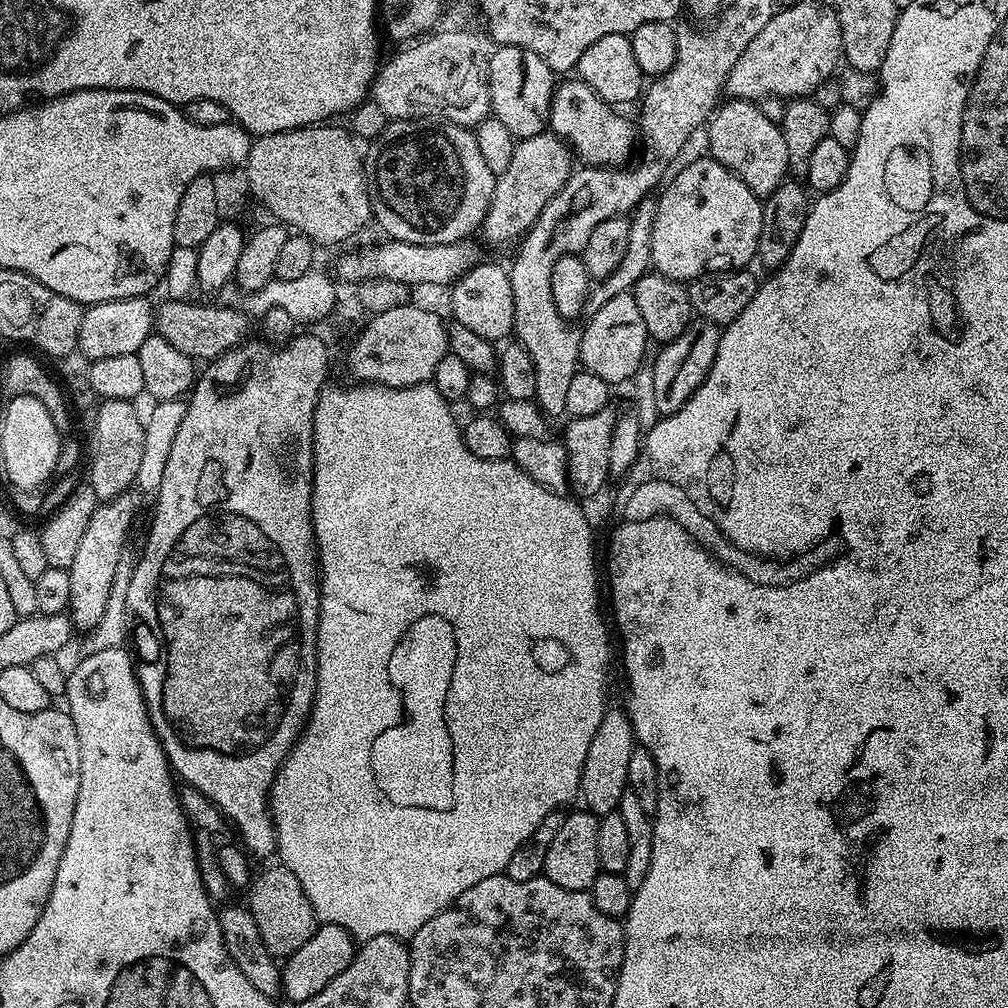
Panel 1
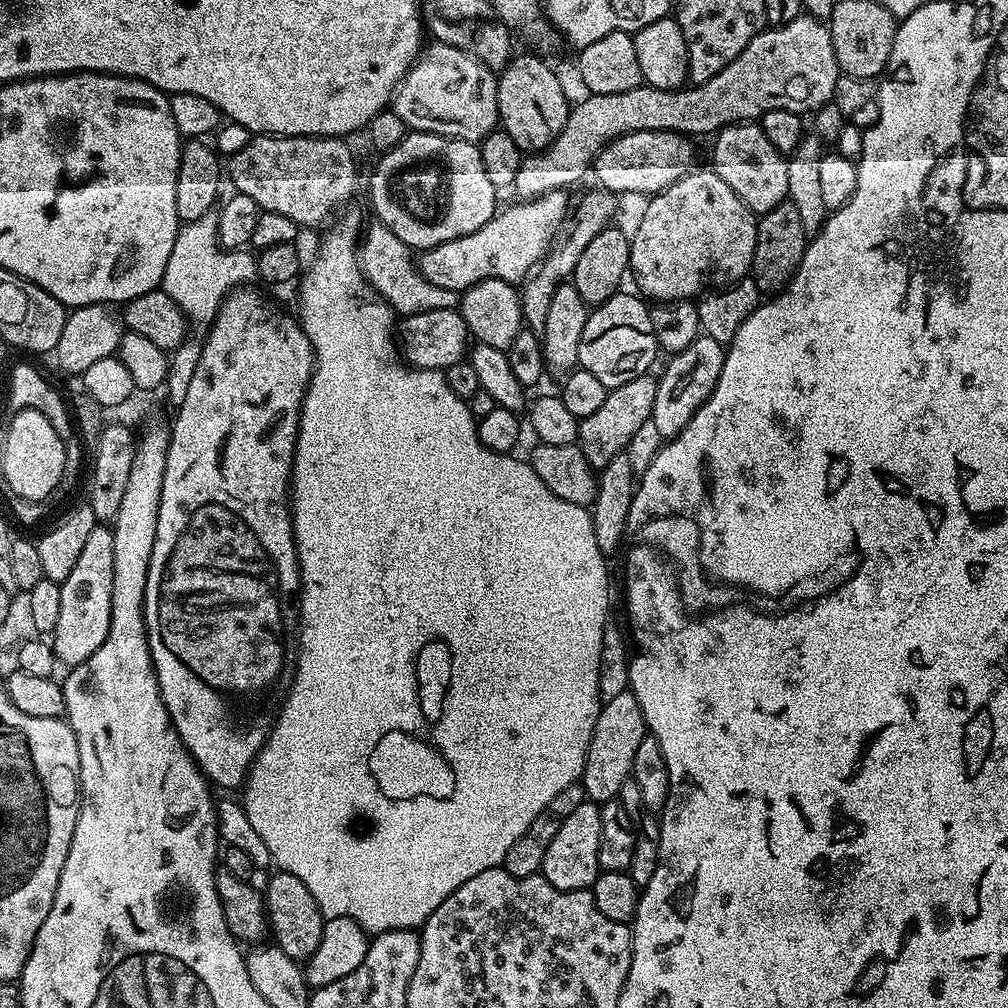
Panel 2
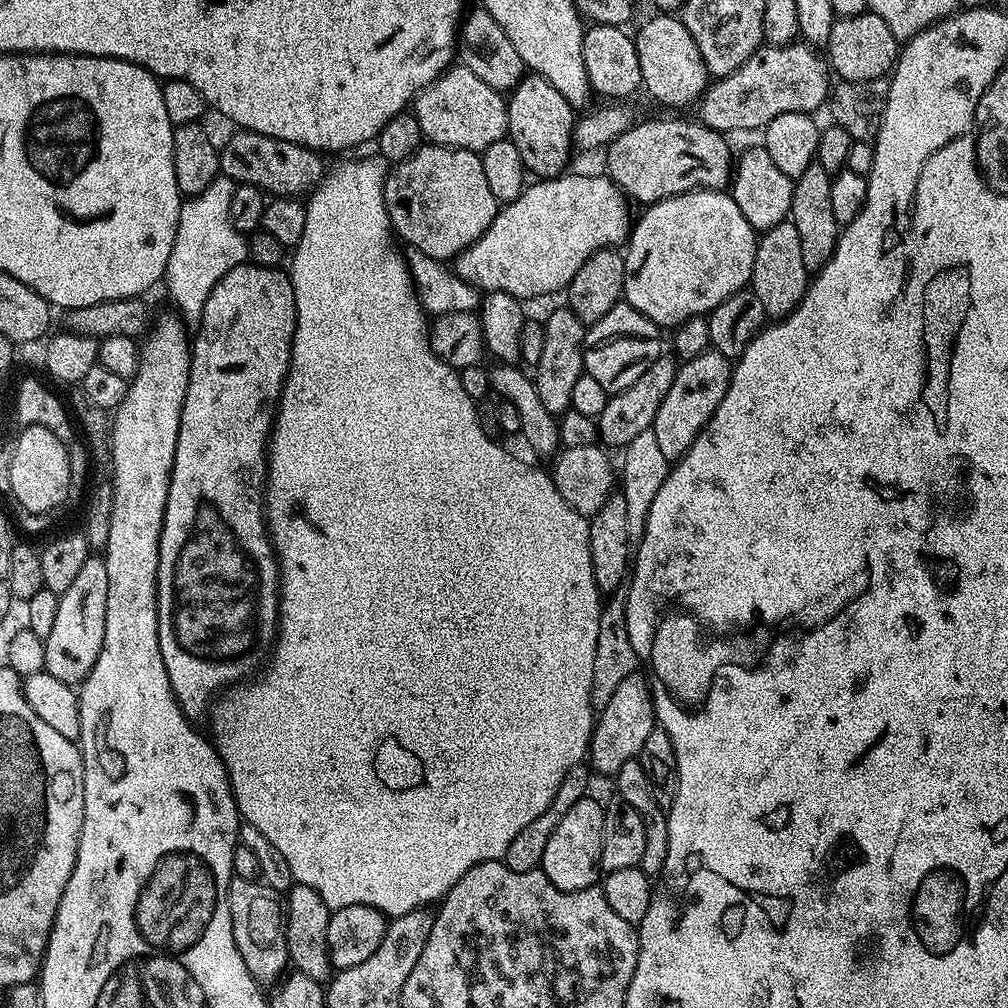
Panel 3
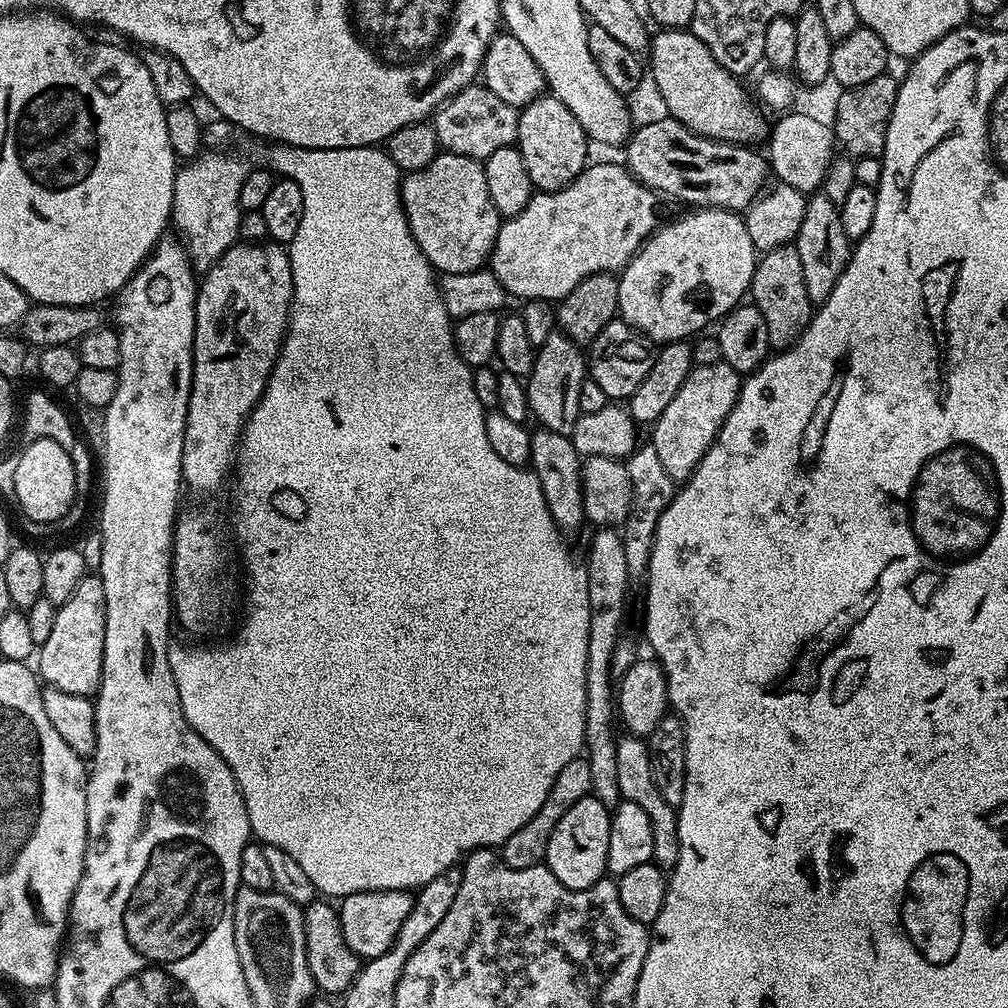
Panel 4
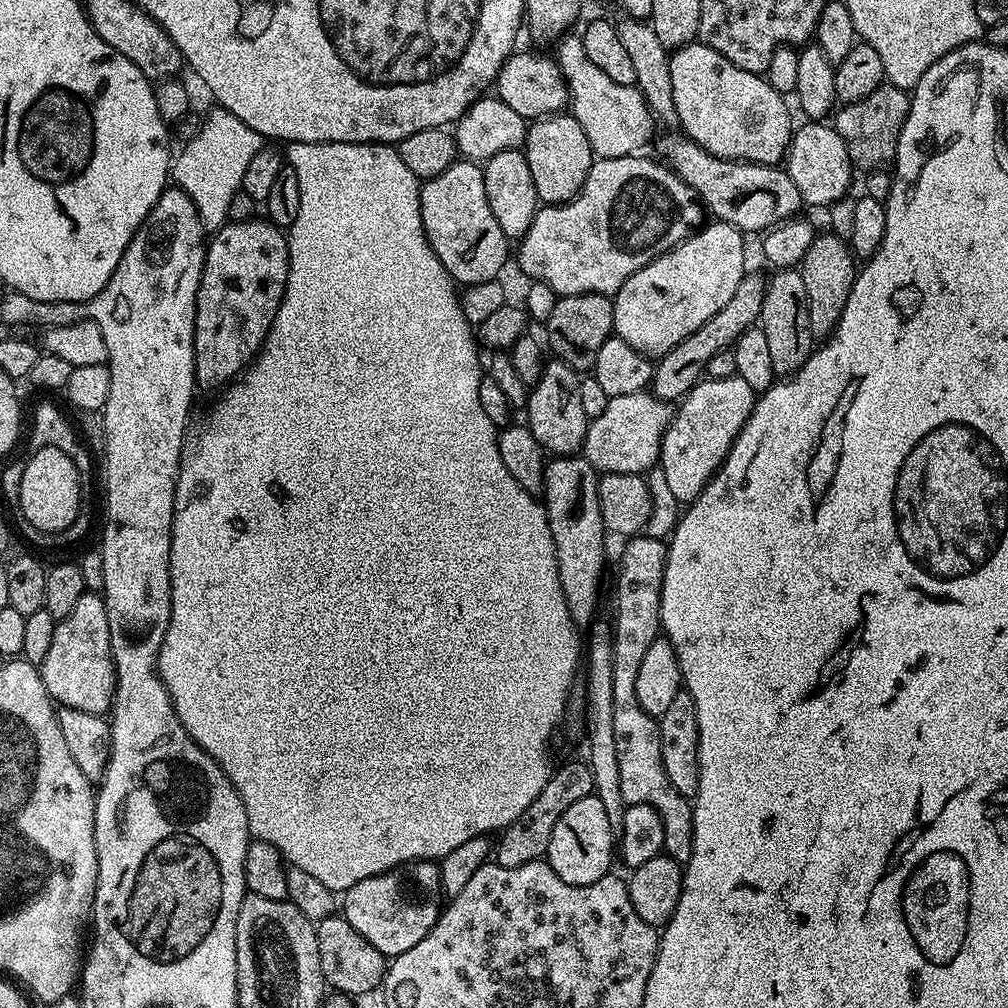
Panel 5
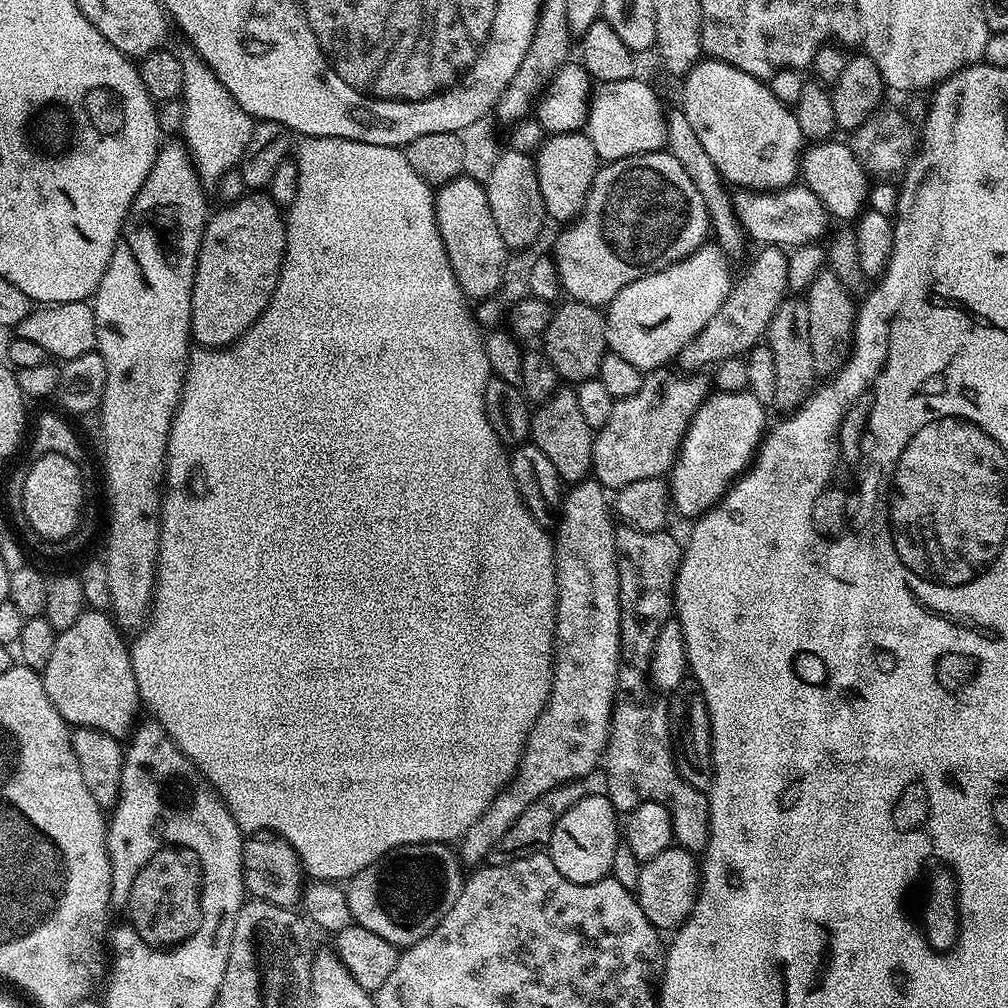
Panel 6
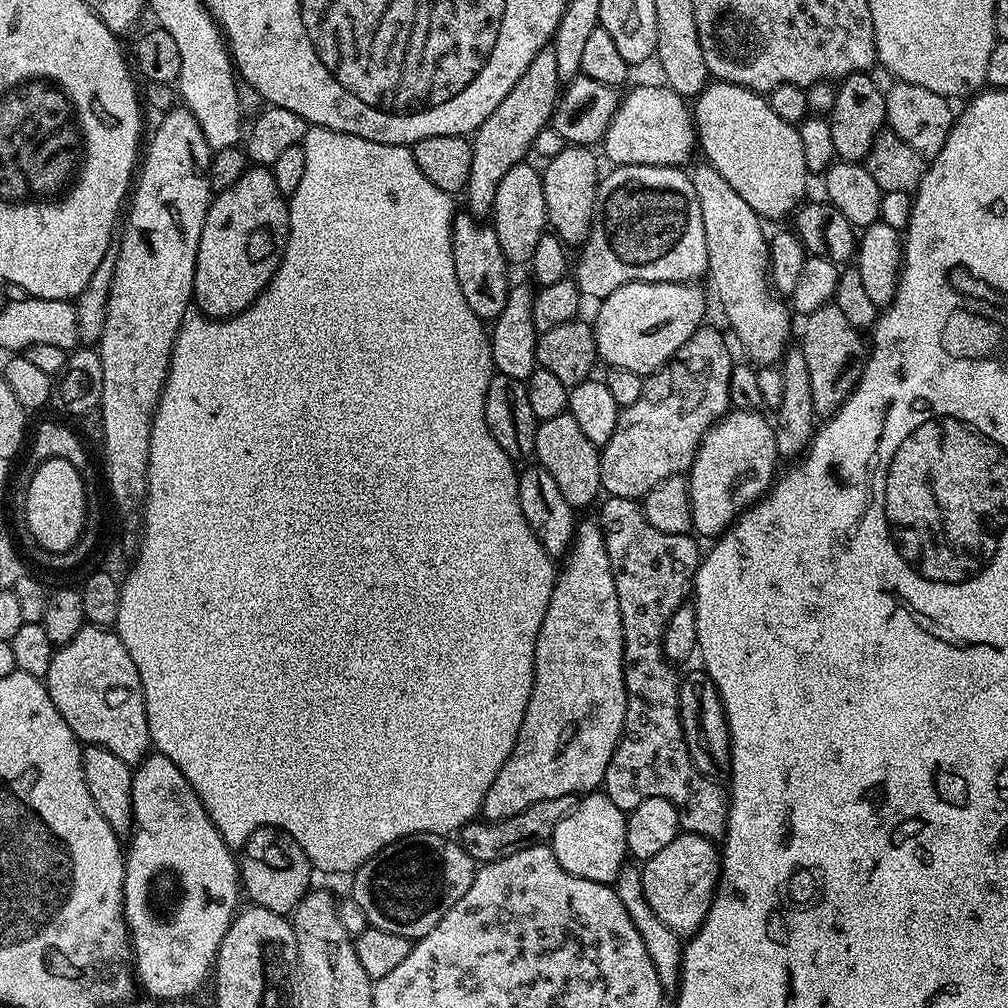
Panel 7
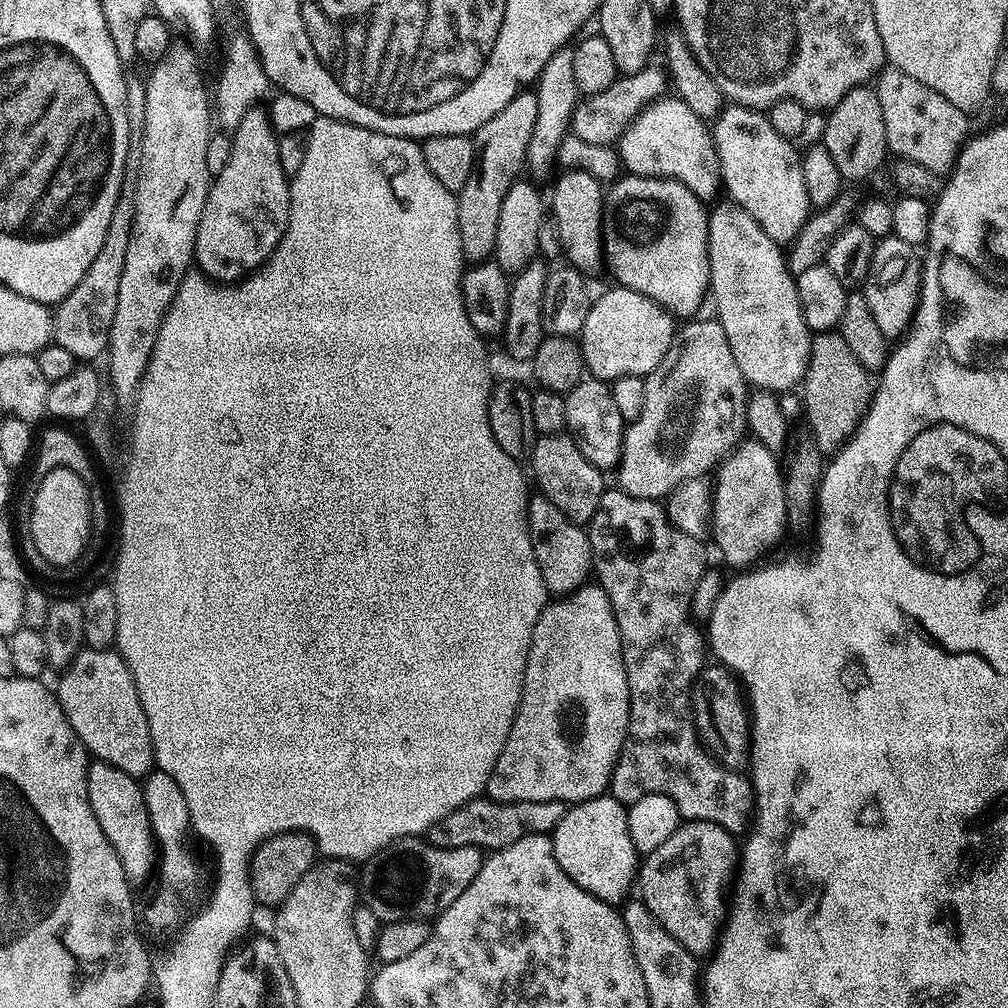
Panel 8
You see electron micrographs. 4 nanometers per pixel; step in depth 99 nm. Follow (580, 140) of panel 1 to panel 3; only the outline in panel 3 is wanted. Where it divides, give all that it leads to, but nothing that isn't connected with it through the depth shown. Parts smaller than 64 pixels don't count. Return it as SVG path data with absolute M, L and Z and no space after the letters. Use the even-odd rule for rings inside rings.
M643 120L627 128L606 149L606 175L620 187L625 197L647 206L668 196L694 192L697 188L724 190L729 187L734 171L734 152L732 156L724 141L727 139L721 133L688 120Z

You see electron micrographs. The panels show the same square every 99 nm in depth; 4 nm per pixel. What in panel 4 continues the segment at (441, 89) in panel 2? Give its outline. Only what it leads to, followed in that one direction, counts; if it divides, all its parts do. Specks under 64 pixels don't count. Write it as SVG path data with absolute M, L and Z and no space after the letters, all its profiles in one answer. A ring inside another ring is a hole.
M471 84L436 110L432 125L445 151L482 162L495 150L516 144L518 116L517 109L498 98L490 89L482 84Z

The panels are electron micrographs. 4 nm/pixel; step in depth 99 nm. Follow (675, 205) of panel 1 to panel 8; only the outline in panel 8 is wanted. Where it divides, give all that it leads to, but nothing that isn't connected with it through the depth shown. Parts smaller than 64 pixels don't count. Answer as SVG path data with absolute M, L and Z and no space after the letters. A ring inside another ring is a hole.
M612 286L609 292L604 292L601 296L597 295L593 299L590 314L586 314L586 326L582 326L578 343L582 350L585 369L595 379L611 382L619 376L647 377L648 373L653 372L659 364L665 363L666 357L673 351L677 335L677 321L661 304L646 298L646 294L641 292Z

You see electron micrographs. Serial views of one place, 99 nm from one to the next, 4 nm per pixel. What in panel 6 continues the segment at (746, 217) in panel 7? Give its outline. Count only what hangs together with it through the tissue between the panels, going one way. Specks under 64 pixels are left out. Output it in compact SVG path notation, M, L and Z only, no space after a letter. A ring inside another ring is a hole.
M679 106L669 107L665 111L664 121L666 122L666 138L664 139L666 151L674 158L678 158L682 170L686 170L686 174L690 174L690 182L694 182L698 194L702 194L708 211L710 232L715 243L719 244L721 250L726 254L738 251L743 244L746 244L746 237L744 229L741 228L736 217L736 211L732 209L732 196L730 192L727 192L729 189L726 187L724 177L714 166L714 162L710 162L710 157L706 155L706 149L702 146L702 142L698 142L698 134L694 134L683 108Z

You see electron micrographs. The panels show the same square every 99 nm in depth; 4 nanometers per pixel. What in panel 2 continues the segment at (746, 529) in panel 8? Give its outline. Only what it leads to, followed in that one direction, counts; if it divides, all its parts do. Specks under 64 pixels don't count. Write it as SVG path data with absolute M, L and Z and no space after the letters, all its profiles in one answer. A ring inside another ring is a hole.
M706 335L697 336L686 350L675 353L664 373L659 373L656 385L658 394L654 394L654 410L651 420L658 426L658 433L664 438L677 436L694 418L694 414L710 398L724 365L725 345L714 342Z

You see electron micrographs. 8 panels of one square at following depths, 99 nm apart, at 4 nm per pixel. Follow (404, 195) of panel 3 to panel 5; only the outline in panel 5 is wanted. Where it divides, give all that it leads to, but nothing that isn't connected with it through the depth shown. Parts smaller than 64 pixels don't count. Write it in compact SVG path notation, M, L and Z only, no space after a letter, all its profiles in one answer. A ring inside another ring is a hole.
M467 158L457 159L438 178L423 181L420 186L420 213L422 226L438 262L446 266L457 285L467 286L490 282L500 276L508 260L510 237L502 234L502 226L490 210L490 198L486 198L484 169Z

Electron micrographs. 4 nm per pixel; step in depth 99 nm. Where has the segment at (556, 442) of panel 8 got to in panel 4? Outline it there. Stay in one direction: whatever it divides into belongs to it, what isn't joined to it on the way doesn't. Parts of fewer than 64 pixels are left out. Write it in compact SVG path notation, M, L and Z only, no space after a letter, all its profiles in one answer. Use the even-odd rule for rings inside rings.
M557 330L536 348L534 370L526 377L528 411L542 428L563 436L571 436L577 418L582 415L578 406L578 390L586 379L586 356L567 331Z

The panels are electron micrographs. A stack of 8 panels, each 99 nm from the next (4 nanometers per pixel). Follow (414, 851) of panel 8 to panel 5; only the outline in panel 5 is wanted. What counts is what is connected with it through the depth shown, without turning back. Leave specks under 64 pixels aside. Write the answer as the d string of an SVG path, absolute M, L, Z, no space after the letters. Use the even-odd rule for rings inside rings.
M414 860L410 864L402 864L370 878L362 878L354 886L350 886L342 896L342 915L374 950L378 950L385 958L395 958L398 954L406 954L410 946L418 946L422 938L433 926L442 911L442 893L440 891L440 865L431 860Z

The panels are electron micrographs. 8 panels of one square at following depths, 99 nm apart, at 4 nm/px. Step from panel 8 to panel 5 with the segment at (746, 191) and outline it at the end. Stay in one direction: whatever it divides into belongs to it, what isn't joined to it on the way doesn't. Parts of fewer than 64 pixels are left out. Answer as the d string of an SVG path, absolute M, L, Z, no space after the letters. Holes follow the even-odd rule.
M693 42L675 49L669 55L670 62L670 83L674 85L674 106L676 113L680 119L679 127L682 129L683 135L694 141L698 146L702 146L710 154L714 154L720 160L745 160L747 164L775 164L779 165L781 161L788 155L788 144L792 140L794 131L794 123L792 124L792 116L788 113L788 104L785 97L778 90L774 90L774 86L770 86L767 79L759 72L751 72L750 70L742 70L738 66L734 66L734 62L730 62L726 58L722 58L722 54L718 54L718 50L714 50L710 46Z

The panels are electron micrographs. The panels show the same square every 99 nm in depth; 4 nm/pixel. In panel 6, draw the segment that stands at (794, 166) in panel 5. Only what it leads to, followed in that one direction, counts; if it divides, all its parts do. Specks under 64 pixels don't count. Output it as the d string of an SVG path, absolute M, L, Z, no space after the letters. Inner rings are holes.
M829 138L805 147L800 161L799 175L802 177L802 183L810 190L814 190L814 194L818 194L818 202L822 202L829 217L836 219L837 216L840 222L852 222L865 211L870 177L847 143L839 144L836 138Z

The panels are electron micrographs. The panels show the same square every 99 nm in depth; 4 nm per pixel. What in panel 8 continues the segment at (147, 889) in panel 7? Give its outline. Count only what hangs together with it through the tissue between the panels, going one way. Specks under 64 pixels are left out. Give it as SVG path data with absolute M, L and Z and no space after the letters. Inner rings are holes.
M153 770L143 777L142 787L146 814L150 814L150 826L158 849L158 880L160 876L160 885L157 886L148 909L145 912L143 909L142 920L152 928L172 928L199 898L200 887L204 884L204 872L200 869L199 858L192 854L192 848L187 844L192 816L188 813L186 798L182 798L182 790L178 790L178 782L174 782L170 774Z

